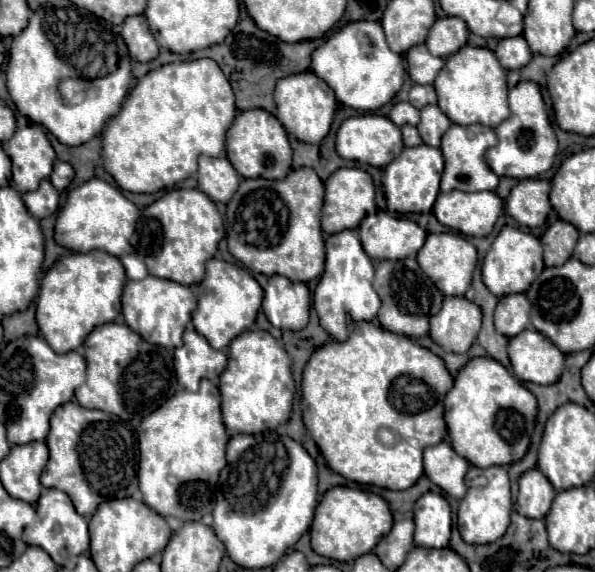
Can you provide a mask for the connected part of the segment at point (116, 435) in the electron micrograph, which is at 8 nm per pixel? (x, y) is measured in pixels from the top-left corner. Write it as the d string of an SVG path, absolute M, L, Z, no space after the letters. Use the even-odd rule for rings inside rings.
M66 402L62 406L58 406L50 418L50 434L46 438L46 446L50 448L50 460L46 464L46 470L40 478L42 486L46 488L58 488L64 490L76 512L84 518L90 518L98 504L102 504L104 500L114 500L114 498L126 498L126 496L134 496L138 492L138 460L140 460L140 452L138 452L138 432L134 430L132 424L120 420L114 414L102 412L102 410L86 410L82 408L78 402Z

